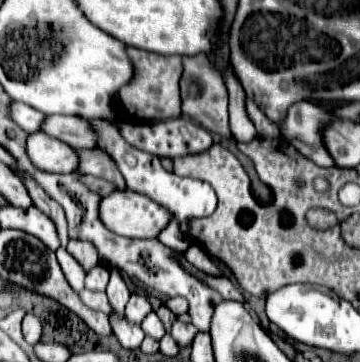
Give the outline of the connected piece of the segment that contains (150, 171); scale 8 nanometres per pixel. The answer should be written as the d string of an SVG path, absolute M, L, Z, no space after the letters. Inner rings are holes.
M89 121L93 125L93 129L97 129L97 133L101 133L101 149L105 149L119 165L125 181L127 181L127 187L137 191L137 193L143 193L147 197L151 197L153 201L157 201L159 205L165 205L171 213L173 213L173 221L167 225L167 229L161 231L161 235L157 237L163 245L167 245L169 249L173 251L179 251L179 253L185 253L187 247L191 245L191 239L189 235L185 235L189 231L189 221L191 219L197 219L197 217L207 217L215 211L215 205L217 205L217 199L215 199L215 191L209 183L205 181L199 181L199 179L191 179L191 177L179 177L175 173L169 173L161 167L161 163L157 161L157 157L145 153L145 151L139 151L139 149L133 149L133 145L129 145L117 131L117 127L109 125L107 121Z

